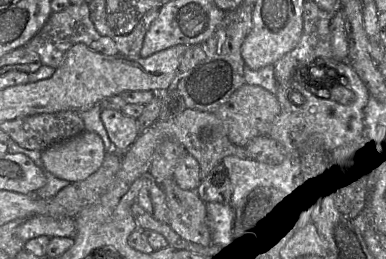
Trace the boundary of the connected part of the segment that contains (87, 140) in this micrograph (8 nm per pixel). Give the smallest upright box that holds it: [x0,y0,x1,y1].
[41,130,105,183]

